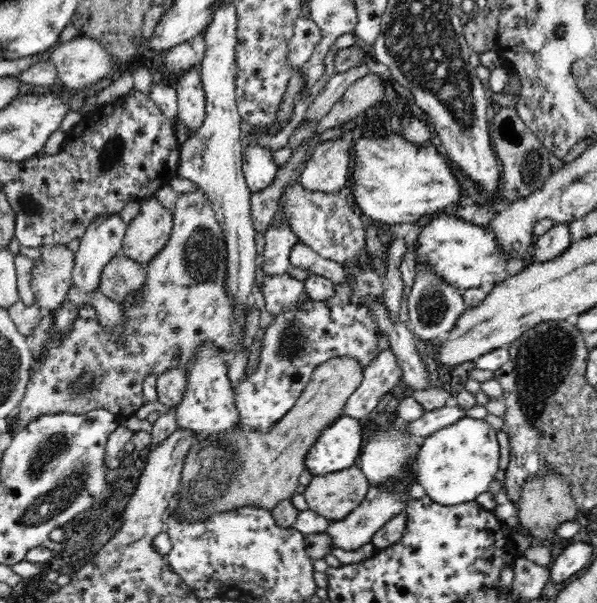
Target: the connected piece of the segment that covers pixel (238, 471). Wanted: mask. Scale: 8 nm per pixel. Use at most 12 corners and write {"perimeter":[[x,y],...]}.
{"perimeter":[[329,358],[268,431],[241,426],[188,452],[177,515],[291,499],[305,457],[359,388]]}

